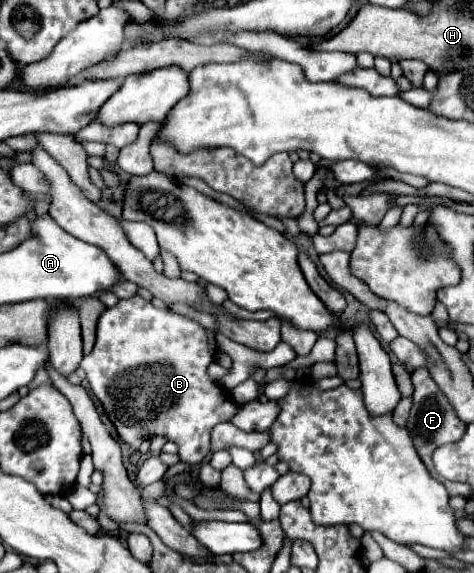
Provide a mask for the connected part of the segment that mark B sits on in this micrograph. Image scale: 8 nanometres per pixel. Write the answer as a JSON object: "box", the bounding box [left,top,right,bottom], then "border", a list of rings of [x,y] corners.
{"box":[80,297,238,463],"border":[[[130,297],[122,299],[116,307],[110,307],[102,313],[98,321],[96,345],[92,353],[82,359],[80,367],[86,371],[90,389],[100,399],[104,411],[110,415],[114,427],[118,429],[118,435],[132,449],[138,449],[146,437],[166,435],[180,447],[180,459],[184,463],[202,463],[210,449],[210,433],[214,425],[230,421],[238,409],[236,403],[230,399],[230,395],[208,379],[206,369],[212,361],[214,355],[210,353],[208,337],[200,323],[184,315],[178,315],[172,309],[158,309],[142,297]]]}

